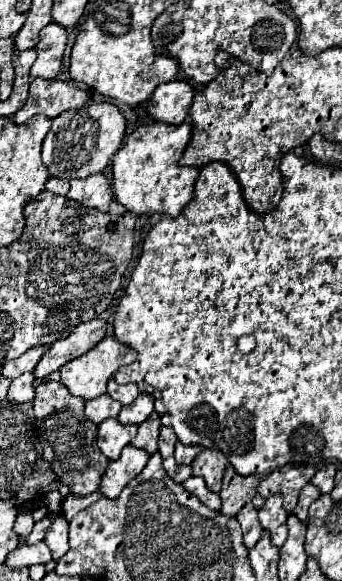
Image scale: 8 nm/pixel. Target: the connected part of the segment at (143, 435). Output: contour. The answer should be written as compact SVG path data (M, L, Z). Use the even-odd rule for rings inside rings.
M154 414L152 418L148 418L146 422L142 422L138 426L138 434L132 440L132 446L146 450L150 456L156 454L158 452L158 444L156 444L158 442L158 432L160 432L160 420Z

